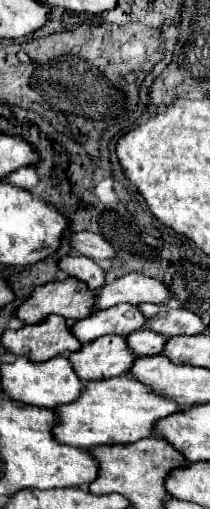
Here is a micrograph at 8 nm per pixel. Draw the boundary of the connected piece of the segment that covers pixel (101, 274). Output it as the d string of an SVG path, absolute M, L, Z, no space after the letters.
M67 255L59 261L59 267L67 271L71 277L77 277L79 281L85 281L91 291L101 289L105 285L105 271L89 257L79 255Z

